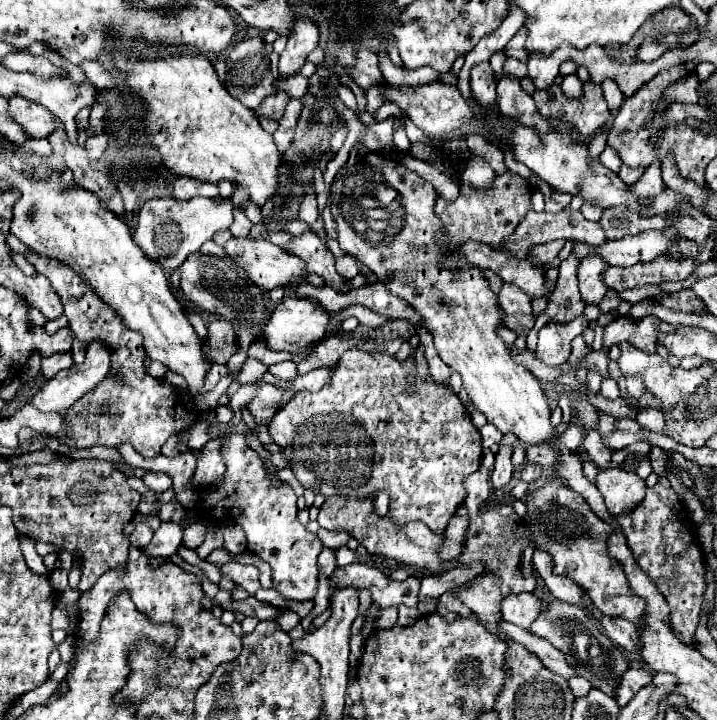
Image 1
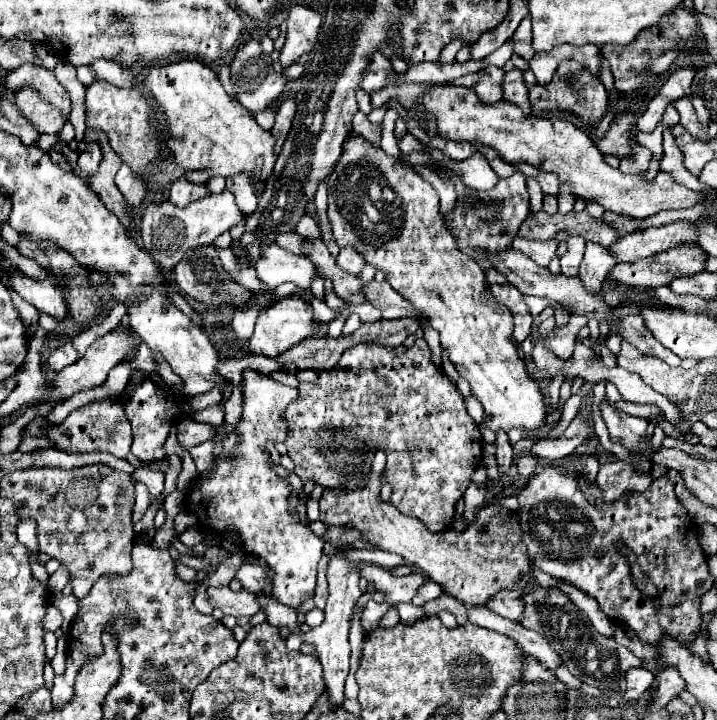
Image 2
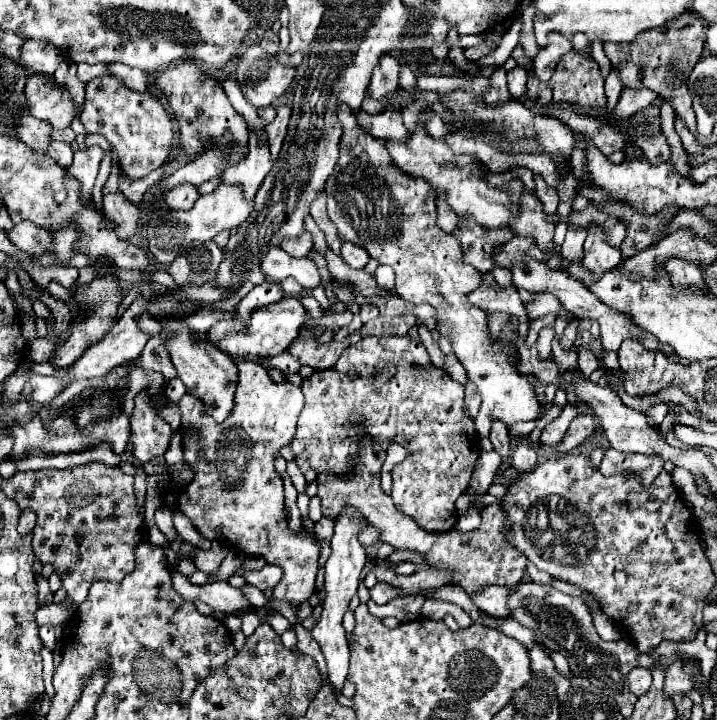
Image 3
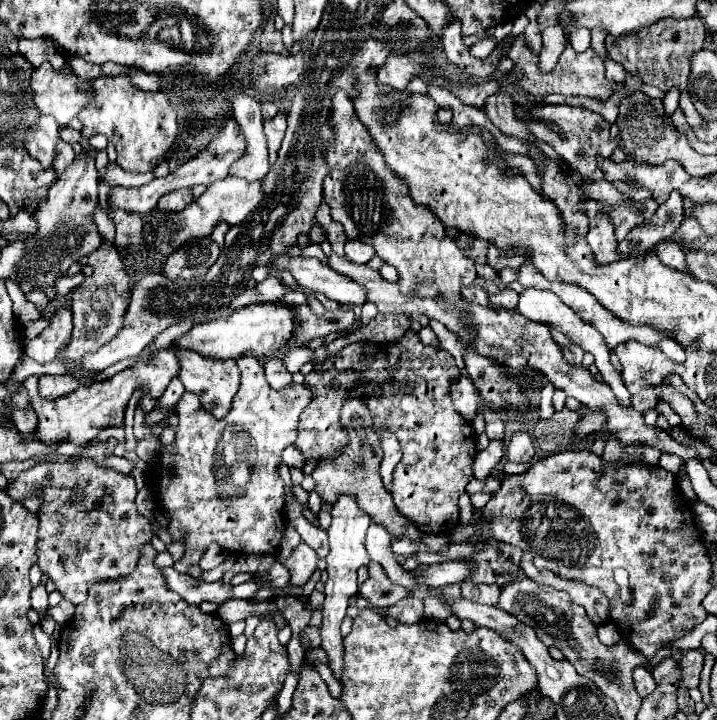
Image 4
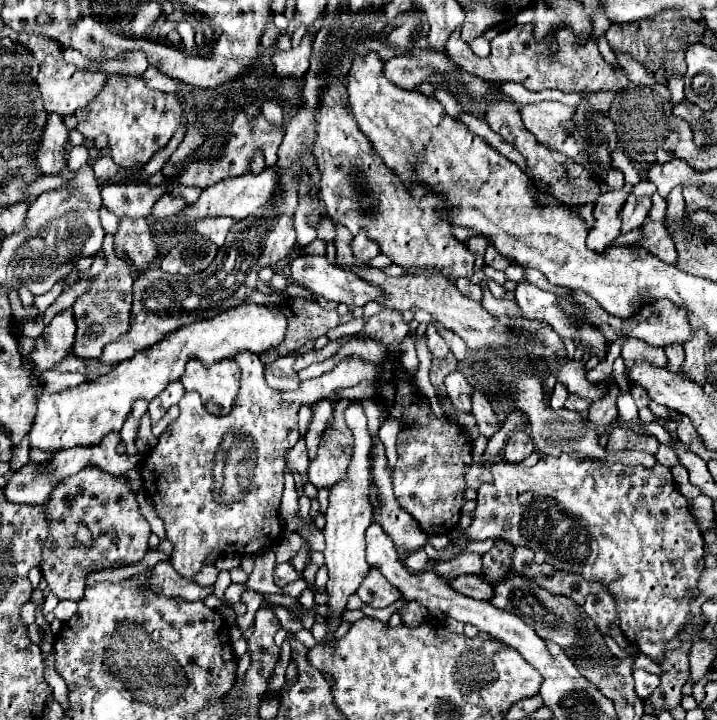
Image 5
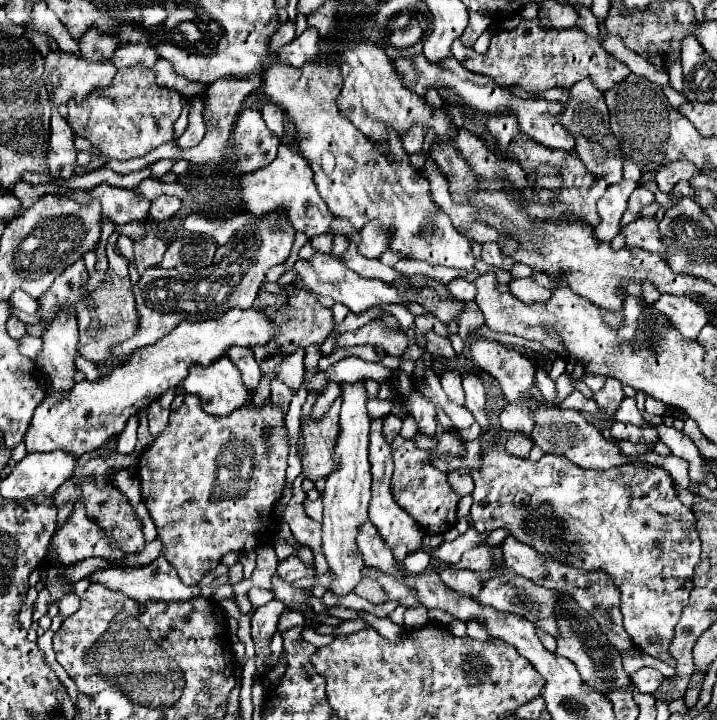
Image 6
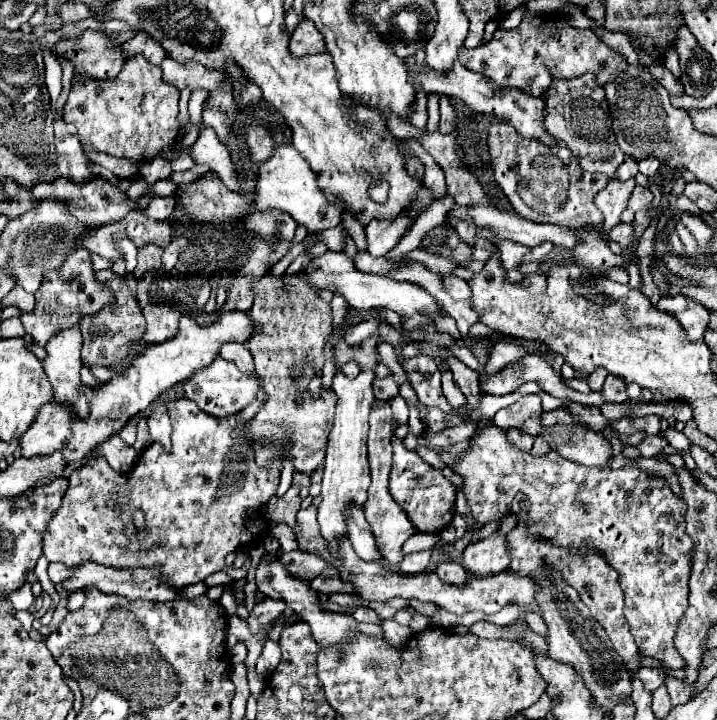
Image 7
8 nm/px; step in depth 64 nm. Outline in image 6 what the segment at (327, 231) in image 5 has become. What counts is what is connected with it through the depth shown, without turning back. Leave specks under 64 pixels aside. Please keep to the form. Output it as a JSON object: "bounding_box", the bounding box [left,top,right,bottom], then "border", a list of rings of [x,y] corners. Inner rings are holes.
{"bounding_box":[329,217,360,244],"border":[[[336,217],[333,222],[331,223],[331,227],[329,229],[329,232],[333,234],[341,234],[344,235],[345,233],[347,236],[356,244],[360,243],[360,232],[358,232],[352,224],[350,224],[349,220],[346,220],[345,218],[338,218]]]}

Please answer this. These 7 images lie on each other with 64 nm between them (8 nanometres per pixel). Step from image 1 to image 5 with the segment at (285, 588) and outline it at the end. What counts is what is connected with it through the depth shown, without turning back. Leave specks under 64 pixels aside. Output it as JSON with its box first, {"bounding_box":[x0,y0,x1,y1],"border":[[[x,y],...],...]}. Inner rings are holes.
{"bounding_box":[142,352,376,578],"border":[[[238,352],[234,362],[242,370],[240,392],[234,402],[234,408],[228,416],[217,417],[208,414],[200,402],[196,392],[186,392],[180,400],[180,416],[174,424],[168,426],[172,432],[170,436],[162,434],[160,442],[152,452],[146,456],[142,464],[142,478],[152,502],[156,506],[156,514],[166,524],[166,538],[174,544],[174,552],[170,562],[176,572],[194,578],[194,574],[204,566],[208,554],[224,554],[239,550],[234,554],[250,556],[261,550],[270,548],[282,532],[278,508],[284,488],[284,454],[298,442],[298,410],[302,406],[312,406],[318,398],[334,394],[340,388],[350,388],[360,384],[362,380],[376,380],[376,366],[360,360],[358,356],[344,358],[332,372],[300,382],[298,390],[278,392],[270,388],[264,380],[264,364],[252,352]],[[300,548],[300,550],[296,552],[296,556],[290,560],[290,564],[292,564],[294,570],[302,576],[302,572],[304,572],[308,560],[310,560],[310,550],[308,550],[308,548]]]}

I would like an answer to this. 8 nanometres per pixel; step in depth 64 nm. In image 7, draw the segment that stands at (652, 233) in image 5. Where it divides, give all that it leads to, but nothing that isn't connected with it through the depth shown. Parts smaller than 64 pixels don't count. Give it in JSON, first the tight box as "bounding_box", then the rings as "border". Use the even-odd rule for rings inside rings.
{"bounding_box":[604,224,638,250],"border":[[[618,224],[616,228],[612,228],[612,232],[608,236],[604,236],[604,240],[616,240],[624,250],[630,248],[638,238],[634,236],[634,224]]]}

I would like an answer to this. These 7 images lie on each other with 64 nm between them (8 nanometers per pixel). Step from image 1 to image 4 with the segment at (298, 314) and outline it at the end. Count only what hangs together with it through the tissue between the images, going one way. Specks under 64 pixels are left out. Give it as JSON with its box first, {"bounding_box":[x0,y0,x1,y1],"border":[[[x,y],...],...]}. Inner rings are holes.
{"bounding_box":[176,302,296,360],"border":[[[280,302],[278,304],[250,304],[244,308],[238,308],[228,318],[218,318],[218,320],[194,326],[176,344],[180,344],[182,348],[198,350],[202,356],[210,356],[210,358],[224,358],[224,360],[240,358],[240,356],[272,358],[292,338],[294,320],[296,320],[296,306],[286,306]]]}

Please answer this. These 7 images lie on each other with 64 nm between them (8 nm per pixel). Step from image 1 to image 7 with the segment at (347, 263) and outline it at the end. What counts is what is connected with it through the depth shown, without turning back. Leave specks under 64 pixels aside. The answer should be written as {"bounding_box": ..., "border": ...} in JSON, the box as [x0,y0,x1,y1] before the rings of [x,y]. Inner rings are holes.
{"bounding_box":[366,220,408,256],"border":[[[372,220],[368,224],[366,232],[366,252],[372,256],[384,256],[388,254],[400,240],[400,232],[408,228],[406,220],[396,220],[396,224],[390,224],[388,220]]]}

